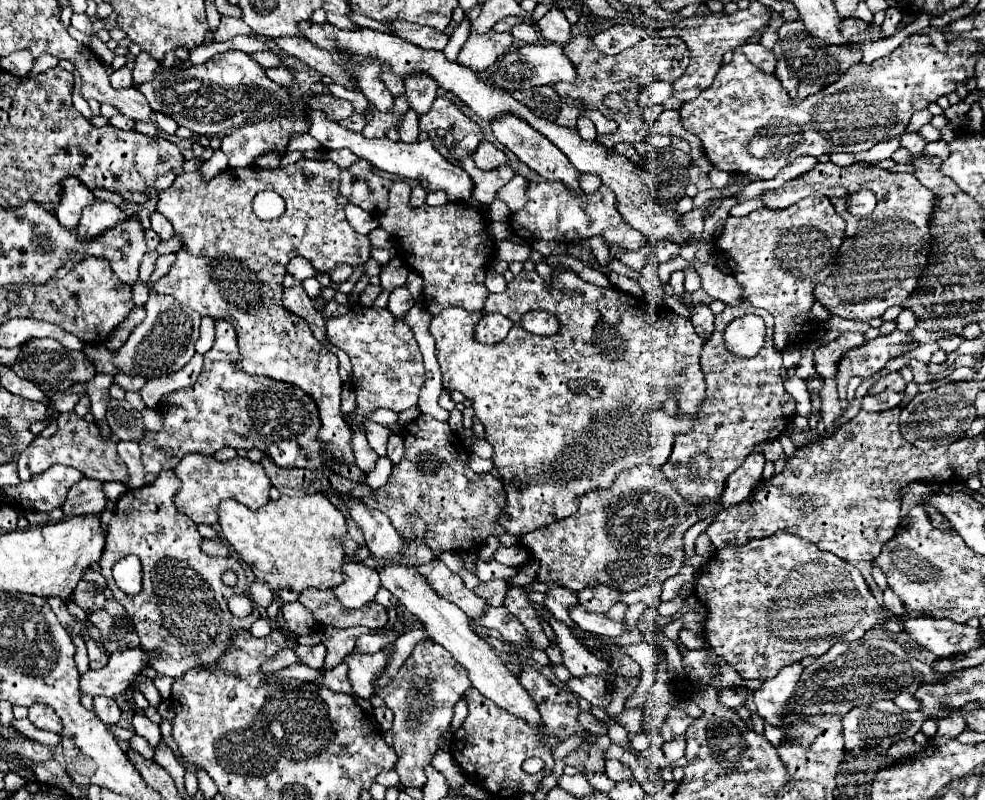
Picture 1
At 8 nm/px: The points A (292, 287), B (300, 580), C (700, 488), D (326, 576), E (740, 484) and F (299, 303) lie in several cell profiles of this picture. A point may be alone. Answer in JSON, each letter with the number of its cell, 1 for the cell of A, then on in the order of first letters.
{"A":1,"B":2,"C":3,"D":2,"E":4,"F":1}

